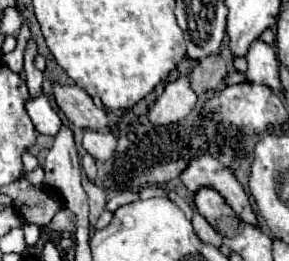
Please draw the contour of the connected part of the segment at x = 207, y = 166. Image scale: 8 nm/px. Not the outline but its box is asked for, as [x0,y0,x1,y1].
[181,155,257,225]

